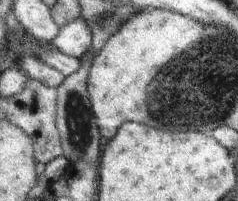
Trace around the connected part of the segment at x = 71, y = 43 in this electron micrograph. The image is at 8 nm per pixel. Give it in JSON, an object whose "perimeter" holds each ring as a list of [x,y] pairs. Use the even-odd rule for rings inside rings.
{"perimeter":[[[80,16],[72,23],[60,28],[59,35],[52,42],[51,46],[64,55],[81,58],[82,55],[90,51],[92,35],[86,21],[82,21]]]}

